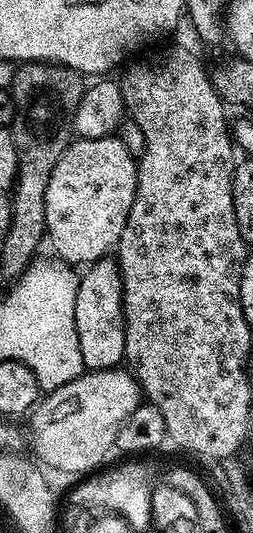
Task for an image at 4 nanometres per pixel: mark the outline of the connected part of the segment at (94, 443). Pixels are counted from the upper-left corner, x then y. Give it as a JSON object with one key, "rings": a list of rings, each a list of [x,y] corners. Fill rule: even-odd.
{"rings":[[[121,366],[103,371],[86,371],[80,377],[68,381],[68,385],[49,392],[29,412],[29,446],[34,446],[35,453],[39,455],[37,458],[47,468],[66,470],[75,477],[85,476],[107,462],[106,454],[116,441],[120,425],[143,399],[138,380]]]}

